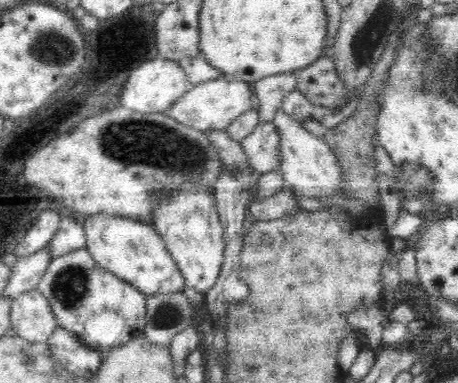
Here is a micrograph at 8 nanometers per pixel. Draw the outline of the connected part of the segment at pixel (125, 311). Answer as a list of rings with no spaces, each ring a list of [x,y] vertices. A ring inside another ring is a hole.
[[[75,249],[70,254],[52,258],[46,271],[37,290],[49,302],[60,328],[79,336],[84,333],[86,320],[93,314],[114,310],[126,320],[126,326],[132,332],[142,333],[146,324],[146,295],[98,266],[87,249]]]

